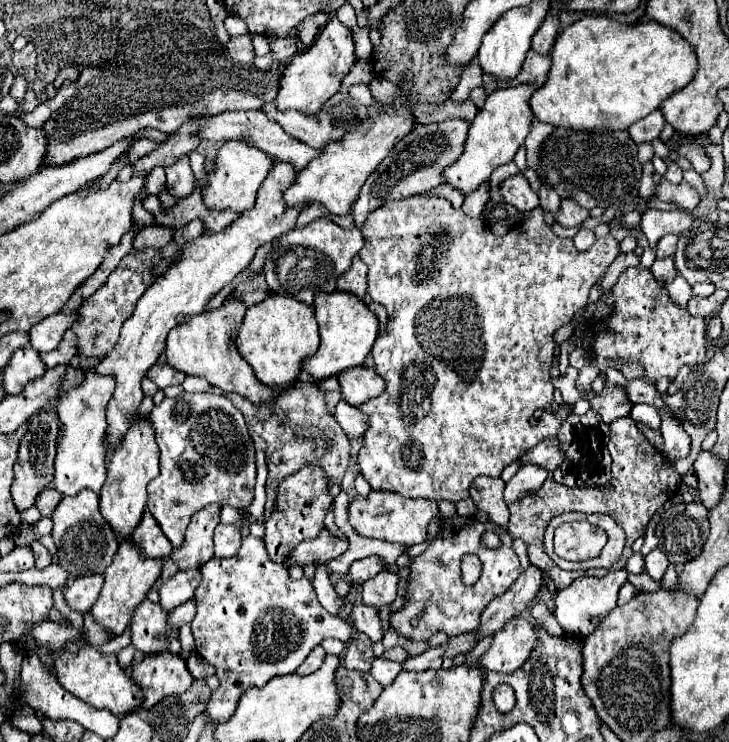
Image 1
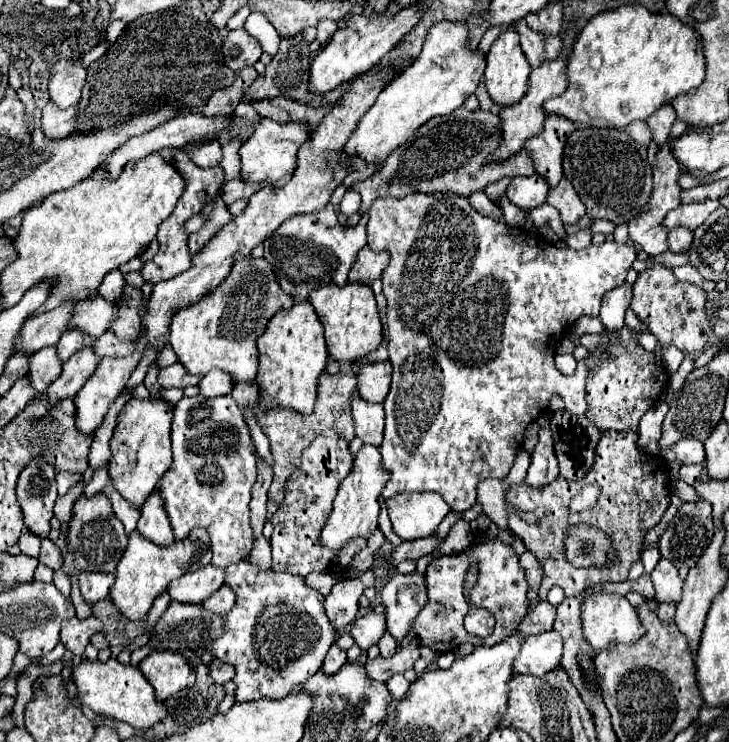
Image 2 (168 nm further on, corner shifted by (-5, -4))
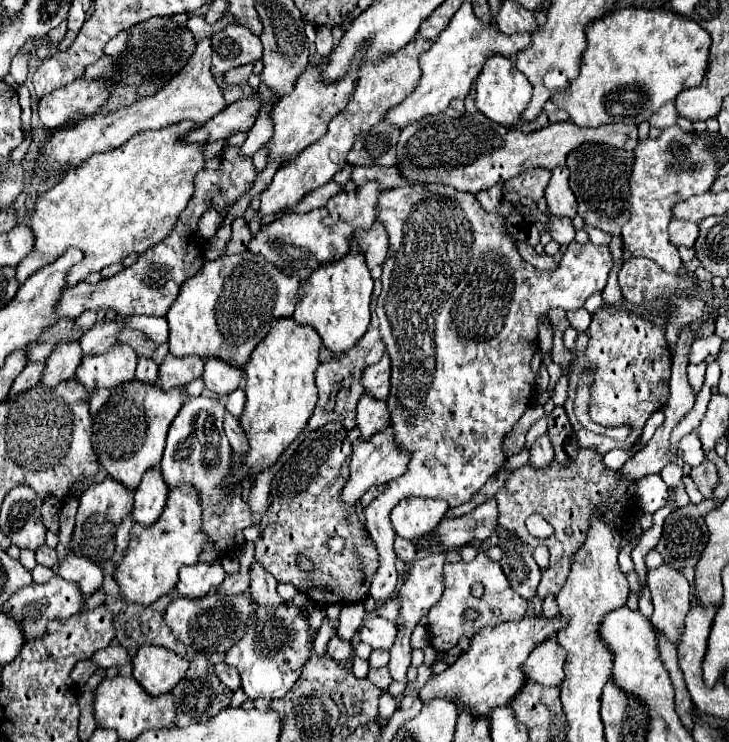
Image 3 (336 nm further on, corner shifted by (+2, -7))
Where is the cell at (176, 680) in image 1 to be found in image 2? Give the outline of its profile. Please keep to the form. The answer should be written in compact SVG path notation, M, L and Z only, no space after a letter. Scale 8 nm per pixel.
M150 652L138 668L154 686L160 702L194 684L194 668L178 652Z

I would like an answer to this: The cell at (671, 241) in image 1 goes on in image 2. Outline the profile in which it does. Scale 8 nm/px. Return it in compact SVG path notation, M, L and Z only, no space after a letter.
M672 228L668 234L668 244L672 252L686 252L692 244L692 230L688 228Z

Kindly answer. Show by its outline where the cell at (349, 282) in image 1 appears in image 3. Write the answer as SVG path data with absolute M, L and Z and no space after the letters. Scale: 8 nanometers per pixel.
M373 225L369 231L361 231L361 235L353 237L353 239L365 257L367 269L383 265L383 261L387 257L389 239L387 239L387 231L381 225Z

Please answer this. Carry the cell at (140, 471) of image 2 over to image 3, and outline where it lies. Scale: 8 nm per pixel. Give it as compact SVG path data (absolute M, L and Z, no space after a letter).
M139 381L123 383L111 393L109 401L93 419L95 453L111 479L117 479L131 491L137 489L145 471L161 463L169 423L175 419L185 399L187 395L183 389L161 391L157 385L145 385Z

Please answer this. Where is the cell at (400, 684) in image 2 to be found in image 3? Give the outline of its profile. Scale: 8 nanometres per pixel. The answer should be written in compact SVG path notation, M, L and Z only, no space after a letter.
M383 691L383 693L381 693L381 701L379 701L379 715L381 715L383 719L389 719L389 717L395 713L395 709L397 709L395 697L389 695L387 691Z

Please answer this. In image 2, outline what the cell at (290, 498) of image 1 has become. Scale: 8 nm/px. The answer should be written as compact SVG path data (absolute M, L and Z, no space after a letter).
M334 428L316 436L316 440L302 452L302 464L290 474L286 482L286 498L282 506L272 516L272 570L286 572L294 576L308 576L310 572L340 572L334 564L338 552L328 552L320 544L320 528L332 512L332 502L336 498L338 486L352 470L354 456L348 442Z

